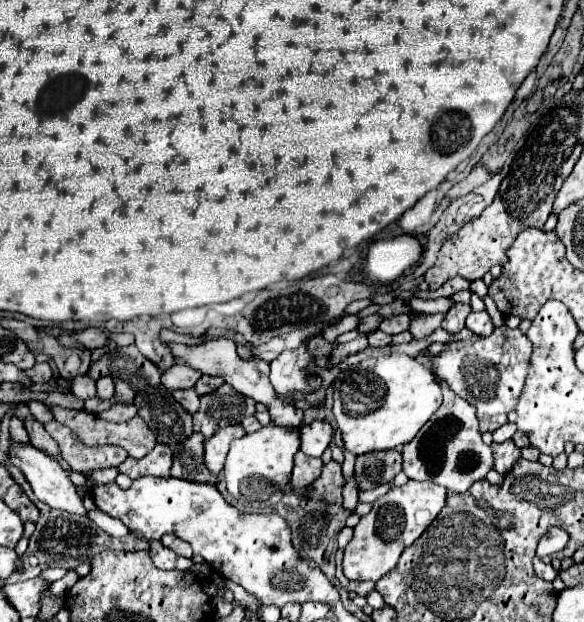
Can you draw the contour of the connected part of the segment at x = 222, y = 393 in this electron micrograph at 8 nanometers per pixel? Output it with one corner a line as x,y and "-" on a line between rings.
222,384
218,390
200,398
200,410
194,414
194,424
208,438
216,430
240,424
242,418
254,414
254,400
238,394
232,386

